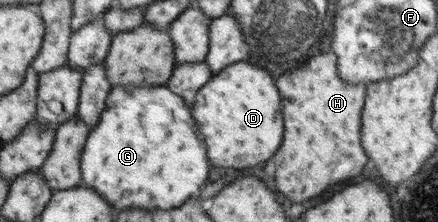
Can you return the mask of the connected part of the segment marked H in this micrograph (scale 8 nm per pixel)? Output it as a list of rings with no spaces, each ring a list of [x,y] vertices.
[[[314,43],[309,61],[301,69],[277,79],[281,97],[285,97],[285,149],[275,157],[275,189],[293,203],[323,193],[329,183],[337,185],[357,177],[369,161],[361,147],[361,111],[367,85],[350,84],[340,76],[333,50],[320,54],[319,43]]]

